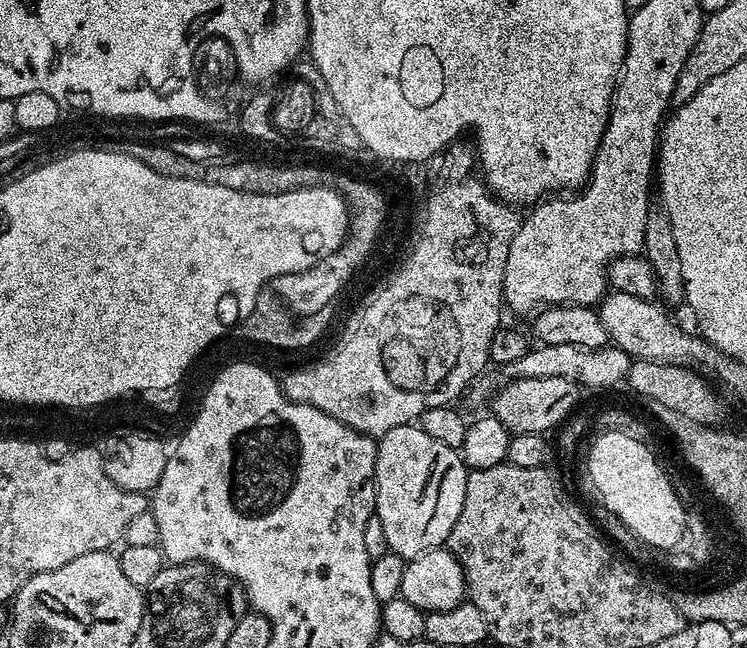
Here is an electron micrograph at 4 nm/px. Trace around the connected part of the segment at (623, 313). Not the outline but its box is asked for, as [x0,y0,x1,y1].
[598,290,705,363]

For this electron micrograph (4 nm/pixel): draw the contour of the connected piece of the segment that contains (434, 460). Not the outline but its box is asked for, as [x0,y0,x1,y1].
[374,423,469,558]

